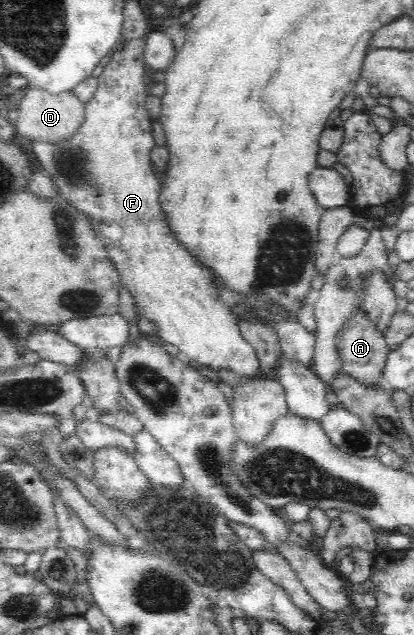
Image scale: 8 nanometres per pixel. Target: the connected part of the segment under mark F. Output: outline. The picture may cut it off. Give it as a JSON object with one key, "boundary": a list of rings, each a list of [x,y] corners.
{"boundary":[[[145,38],[125,41],[115,49],[98,76],[94,96],[84,103],[84,120],[79,131],[60,144],[32,141],[29,150],[35,153],[42,170],[53,180],[58,195],[89,217],[118,271],[120,282],[132,293],[139,317],[143,316],[153,324],[154,332],[163,344],[177,347],[179,360],[185,364],[197,363],[197,366],[209,367],[216,372],[227,369],[245,378],[257,377],[260,374],[259,359],[240,333],[237,318],[213,289],[207,270],[174,238],[172,229],[167,227],[166,215],[159,207],[159,181],[149,157],[156,143],[152,136],[153,119],[145,109],[149,86],[145,82],[144,49]]]}

